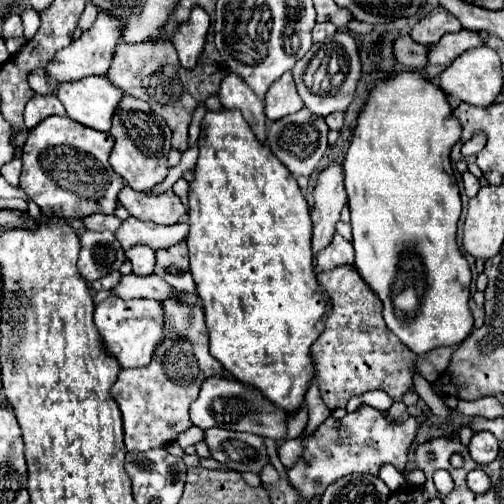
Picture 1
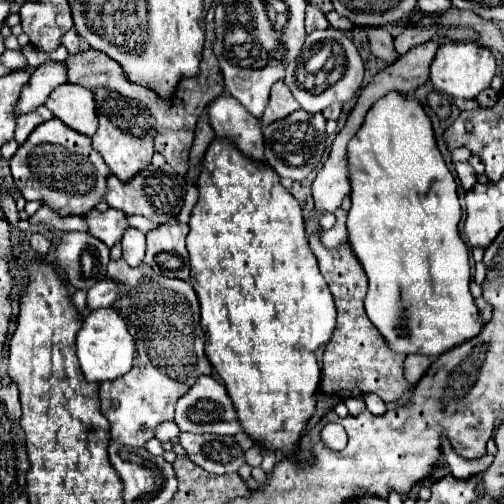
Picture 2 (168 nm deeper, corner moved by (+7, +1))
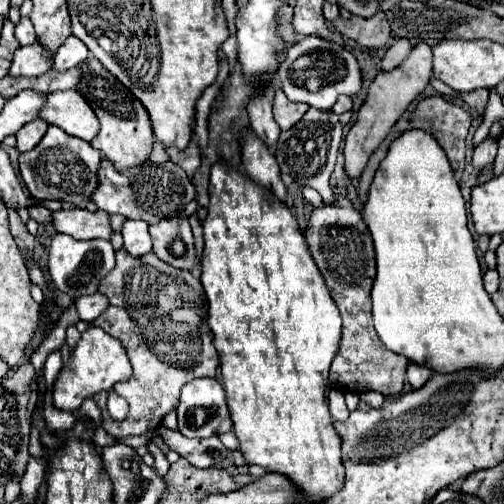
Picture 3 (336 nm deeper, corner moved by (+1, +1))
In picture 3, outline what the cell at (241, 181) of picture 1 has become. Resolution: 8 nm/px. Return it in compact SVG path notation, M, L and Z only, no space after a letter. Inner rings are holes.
M214 163L212 165L212 175L210 175L210 205L208 205L208 215L202 223L204 229L204 251L200 259L200 281L204 287L204 293L208 297L208 327L212 329L214 335L214 347L220 357L220 371L224 379L224 389L226 389L226 401L228 409L234 421L234 433L240 441L240 451L244 453L246 461L250 465L262 465L268 471L278 471L286 475L290 481L294 481L304 493L308 501L320 501L324 497L334 495L334 491L342 489L344 483L344 467L340 459L340 437L332 427L332 417L328 413L328 391L330 391L330 381L328 381L328 369L330 363L338 351L340 345L340 333L342 333L342 319L336 303L332 301L330 291L326 289L326 283L310 255L308 243L304 233L298 227L298 217L292 207L282 203L272 195L270 189L256 185L248 175L230 169L224 163Z

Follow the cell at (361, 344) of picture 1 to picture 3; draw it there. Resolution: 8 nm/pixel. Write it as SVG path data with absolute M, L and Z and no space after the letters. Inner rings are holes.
M338 191L336 199L338 207L324 205L320 209L314 209L306 229L306 241L312 251L312 257L344 321L340 349L330 367L330 381L340 383L344 391L354 391L354 393L378 391L384 397L394 399L402 395L406 383L408 359L388 351L372 327L370 289L376 275L372 239L370 233L366 231L366 225L362 223L360 211L354 209L352 203ZM316 227L334 227L334 229L316 229Z

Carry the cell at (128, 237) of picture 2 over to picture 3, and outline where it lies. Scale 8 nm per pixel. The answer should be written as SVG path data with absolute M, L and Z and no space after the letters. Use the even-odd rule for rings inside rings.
M126 221L122 227L124 247L130 255L142 257L152 251L152 239L148 233L148 225L142 221Z

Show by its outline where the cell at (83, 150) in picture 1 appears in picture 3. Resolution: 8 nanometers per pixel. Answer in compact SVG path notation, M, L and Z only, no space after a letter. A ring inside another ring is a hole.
M50 125L42 141L28 153L20 153L20 173L24 173L24 183L32 197L68 201L74 207L82 207L92 193L98 189L98 169L102 153L94 149L88 141L74 135L66 135L60 127Z

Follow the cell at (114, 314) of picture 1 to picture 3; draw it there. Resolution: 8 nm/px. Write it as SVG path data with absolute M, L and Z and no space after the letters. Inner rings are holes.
M88 325L76 343L76 349L72 351L68 365L60 371L54 383L54 405L64 411L74 411L80 407L84 397L92 397L98 391L110 391L114 383L126 381L130 375L132 363L122 341L104 333L104 329L98 325Z

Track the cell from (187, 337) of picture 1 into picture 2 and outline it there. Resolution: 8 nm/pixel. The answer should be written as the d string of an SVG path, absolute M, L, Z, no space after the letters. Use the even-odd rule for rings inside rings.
M124 259L110 261L106 279L112 279L124 285L124 293L120 295L120 299L116 299L112 309L118 309L120 315L124 315L128 329L134 335L136 351L134 351L134 365L126 375L114 381L104 381L100 385L100 411L110 423L112 441L128 445L128 447L144 447L144 443L154 437L156 425L174 419L176 401L194 385L196 377L212 373L212 365L204 355L206 337L200 327L200 305L198 305L198 297L190 281L180 281L180 279L158 275L146 263L140 263L138 267L128 267ZM114 399L120 401L118 409L112 409Z

